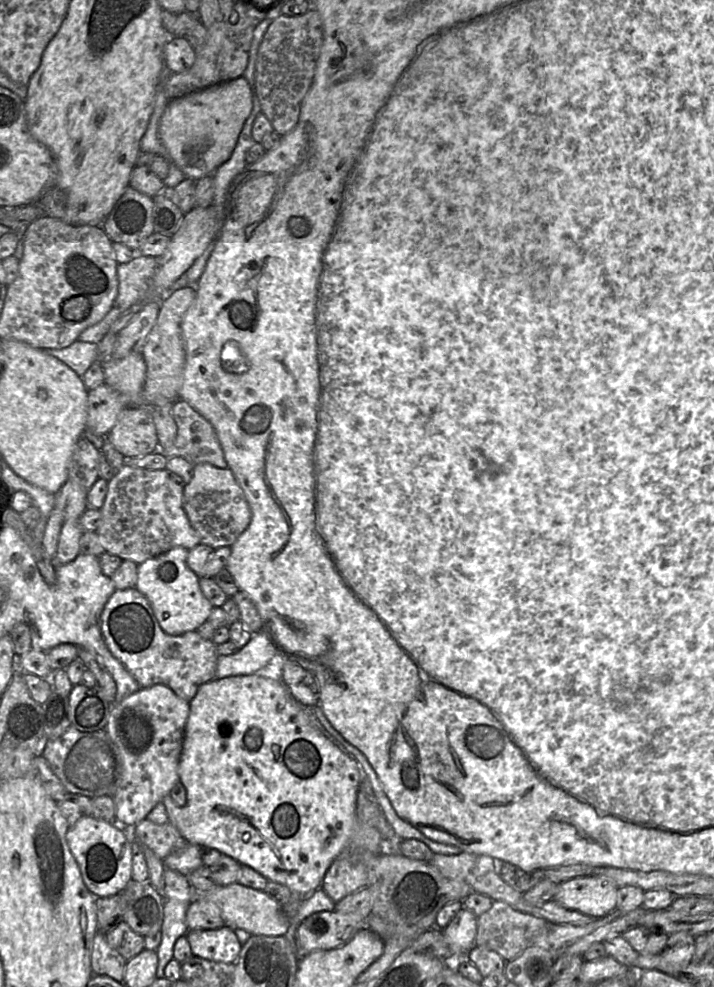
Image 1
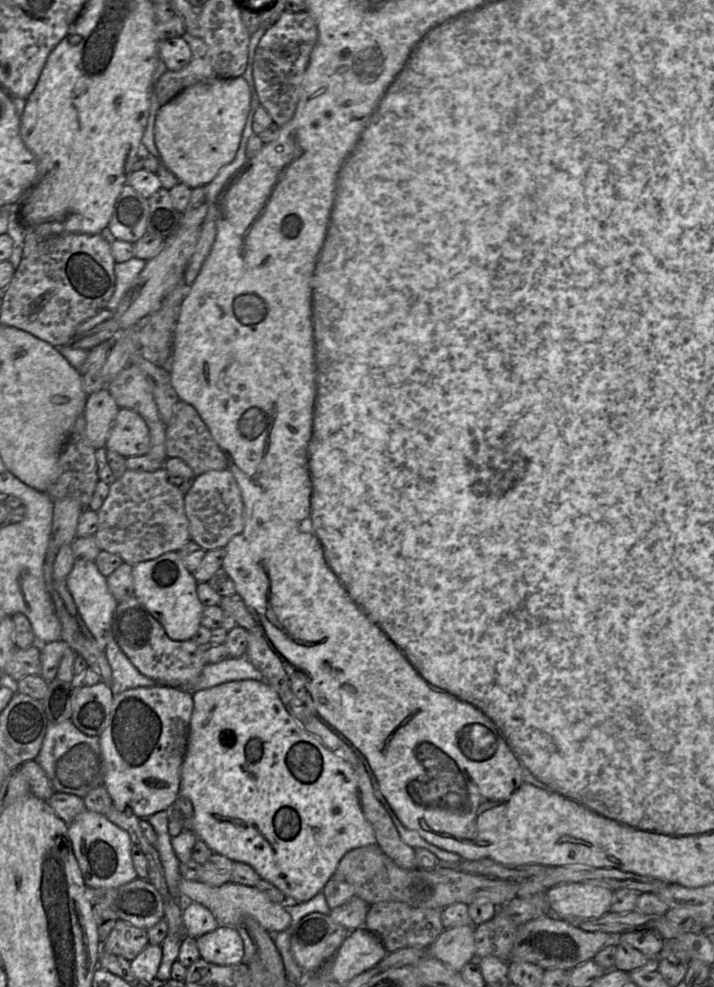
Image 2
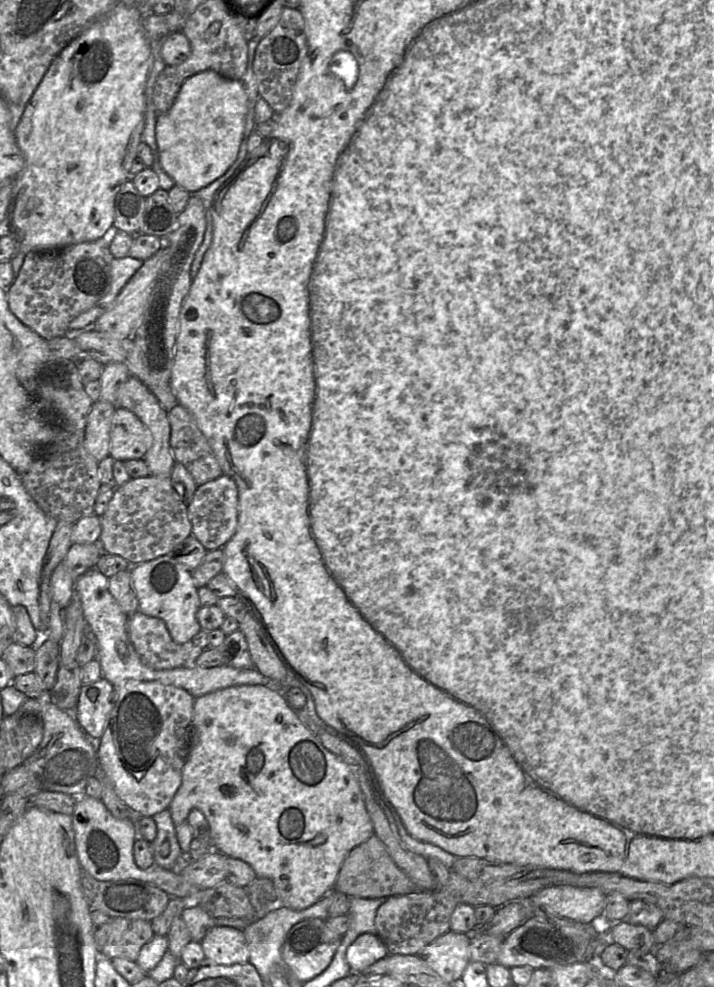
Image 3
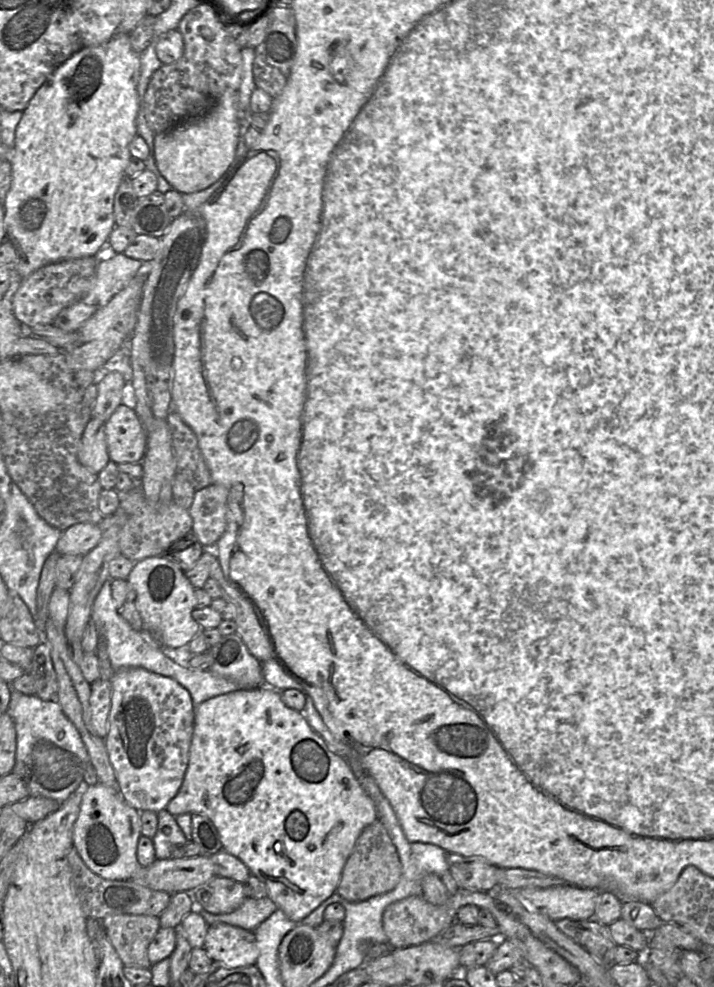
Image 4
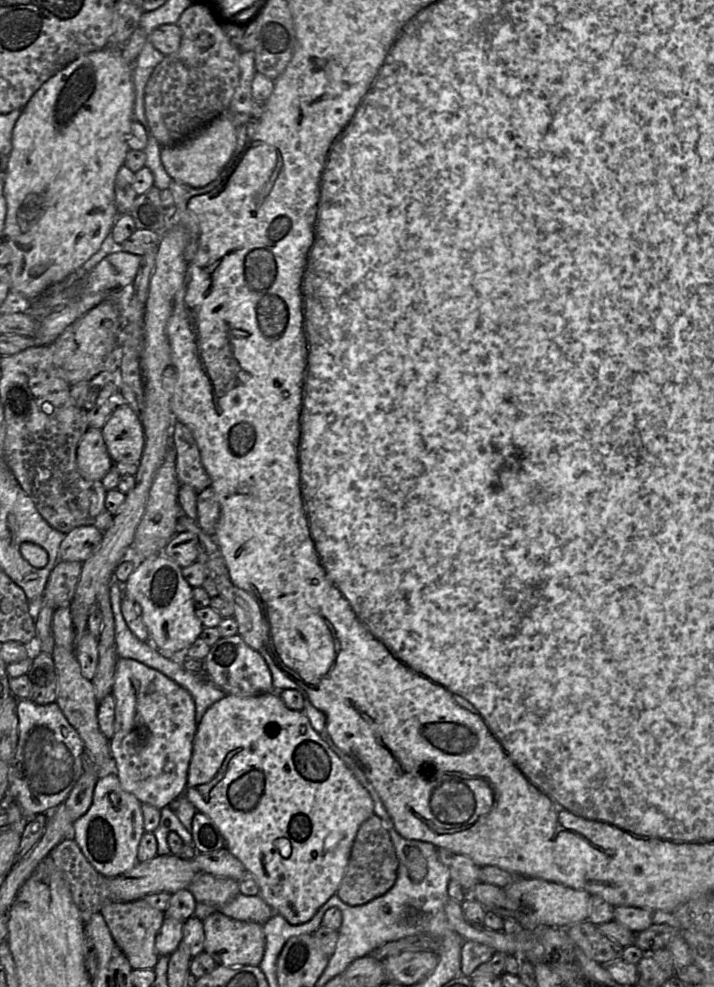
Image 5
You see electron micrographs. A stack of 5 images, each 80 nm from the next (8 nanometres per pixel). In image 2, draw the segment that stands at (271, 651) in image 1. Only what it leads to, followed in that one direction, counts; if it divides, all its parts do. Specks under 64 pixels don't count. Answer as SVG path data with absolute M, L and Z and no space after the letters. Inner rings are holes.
M244 655L238 658L227 658L214 664L207 664L204 667L201 676L191 688L182 690L194 694L200 690L237 680L265 681L262 673L255 668L247 655Z

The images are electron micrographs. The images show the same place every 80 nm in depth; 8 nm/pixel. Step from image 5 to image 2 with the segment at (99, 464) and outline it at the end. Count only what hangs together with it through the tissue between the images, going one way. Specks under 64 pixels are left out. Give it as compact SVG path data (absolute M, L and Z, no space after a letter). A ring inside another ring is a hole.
M107 387L87 396L84 408L86 435L94 449L106 447L110 428L119 409Z

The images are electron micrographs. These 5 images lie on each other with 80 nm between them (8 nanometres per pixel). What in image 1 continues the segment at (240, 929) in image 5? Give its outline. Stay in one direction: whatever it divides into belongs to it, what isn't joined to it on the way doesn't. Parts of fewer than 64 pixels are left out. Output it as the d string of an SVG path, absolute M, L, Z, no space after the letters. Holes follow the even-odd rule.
M226 925L211 930L188 930L186 937L194 956L213 962L235 963L242 947L234 930Z

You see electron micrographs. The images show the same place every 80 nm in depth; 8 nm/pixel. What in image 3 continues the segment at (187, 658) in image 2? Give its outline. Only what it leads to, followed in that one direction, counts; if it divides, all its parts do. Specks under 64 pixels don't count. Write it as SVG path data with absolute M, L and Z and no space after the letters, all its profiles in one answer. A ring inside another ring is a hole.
M140 610L127 618L127 632L142 662L155 670L183 667L186 650L173 641L160 618L145 615Z

